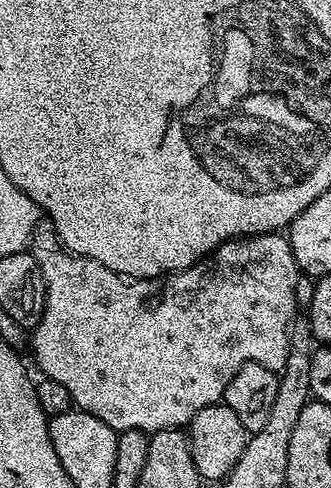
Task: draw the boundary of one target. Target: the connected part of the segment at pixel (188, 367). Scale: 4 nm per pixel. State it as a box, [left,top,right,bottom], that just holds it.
[28,222,300,432]

